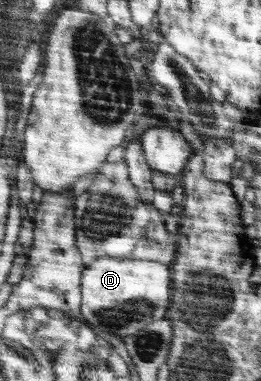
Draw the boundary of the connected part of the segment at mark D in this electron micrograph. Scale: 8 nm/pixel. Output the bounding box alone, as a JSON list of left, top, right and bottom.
[83,258,173,338]

